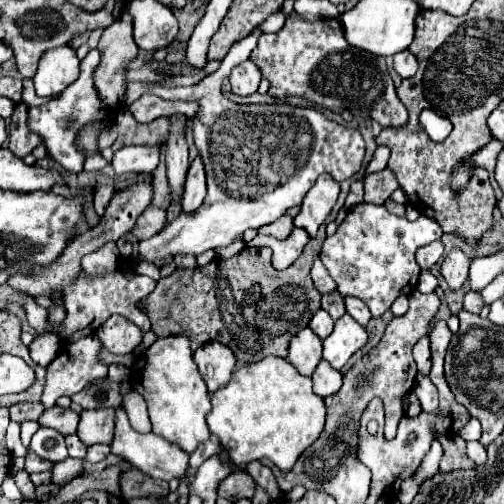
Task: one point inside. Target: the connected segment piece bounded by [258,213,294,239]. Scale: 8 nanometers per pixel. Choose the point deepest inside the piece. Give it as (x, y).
(282, 228)

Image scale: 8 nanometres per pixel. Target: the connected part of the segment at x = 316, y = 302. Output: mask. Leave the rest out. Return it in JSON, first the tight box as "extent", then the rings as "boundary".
{"extent":[142,223,326,365],"boundary":[[[323,223],[318,237],[310,239],[300,259],[284,271],[272,267],[270,247],[246,247],[226,261],[216,257],[204,267],[176,269],[170,277],[160,279],[156,291],[142,301],[144,313],[152,321],[152,331],[158,339],[186,335],[192,341],[192,351],[218,341],[230,347],[242,365],[256,363],[268,355],[286,357],[292,335],[308,327],[308,319],[320,309],[322,295],[310,279],[310,267],[326,237]]]}

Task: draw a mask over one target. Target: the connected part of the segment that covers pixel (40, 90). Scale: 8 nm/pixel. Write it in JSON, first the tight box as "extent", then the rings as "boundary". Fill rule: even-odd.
{"extent":[34,47,80,97],"boundary":[[[58,47],[46,51],[40,59],[34,75],[34,87],[40,97],[52,97],[62,93],[80,75],[80,61],[72,47]]]}

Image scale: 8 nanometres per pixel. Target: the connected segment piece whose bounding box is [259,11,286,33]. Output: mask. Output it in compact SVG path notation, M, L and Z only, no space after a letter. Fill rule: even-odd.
M278 11L276 15L270 15L270 17L268 17L268 19L266 19L266 21L264 21L264 23L262 23L259 28L263 32L275 33L278 31L278 29L280 29L280 25L282 25L284 21L286 21L284 13L282 13L282 11Z

